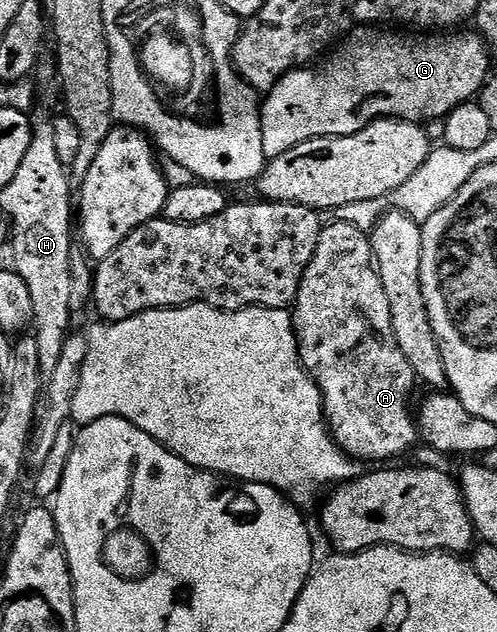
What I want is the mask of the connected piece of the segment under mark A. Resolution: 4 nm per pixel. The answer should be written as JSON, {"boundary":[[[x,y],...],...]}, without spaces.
{"boundary":[[[328,222],[319,235],[317,241],[317,253],[313,253],[313,261],[305,269],[301,277],[299,292],[293,304],[293,322],[295,325],[295,336],[299,342],[299,360],[303,362],[303,368],[307,374],[315,380],[319,386],[319,392],[323,395],[323,411],[326,415],[327,425],[331,436],[338,444],[344,454],[364,464],[383,465],[386,459],[395,459],[403,455],[416,442],[420,442],[421,436],[417,426],[416,416],[413,414],[413,403],[411,407],[411,394],[415,391],[417,380],[413,365],[405,361],[405,353],[401,353],[401,345],[397,345],[397,337],[393,333],[393,317],[389,314],[389,297],[385,297],[385,285],[381,285],[379,270],[375,267],[375,254],[371,248],[371,240],[368,232],[362,231],[352,223]]]}

